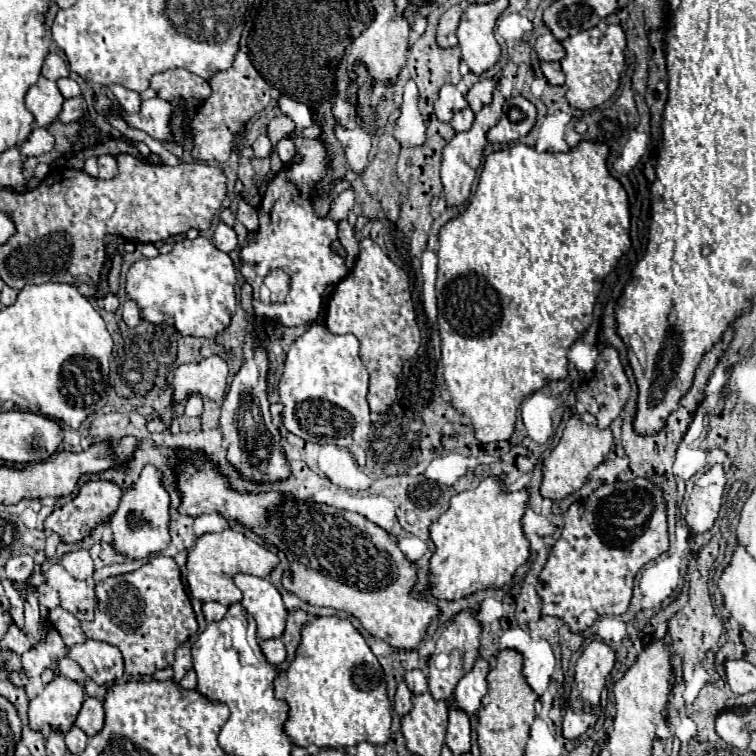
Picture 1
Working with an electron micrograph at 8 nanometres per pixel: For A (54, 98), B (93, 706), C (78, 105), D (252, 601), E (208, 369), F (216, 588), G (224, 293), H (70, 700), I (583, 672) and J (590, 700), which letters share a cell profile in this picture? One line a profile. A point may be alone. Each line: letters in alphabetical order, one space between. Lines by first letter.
A
B
C
D
E
F
G
H
I J

